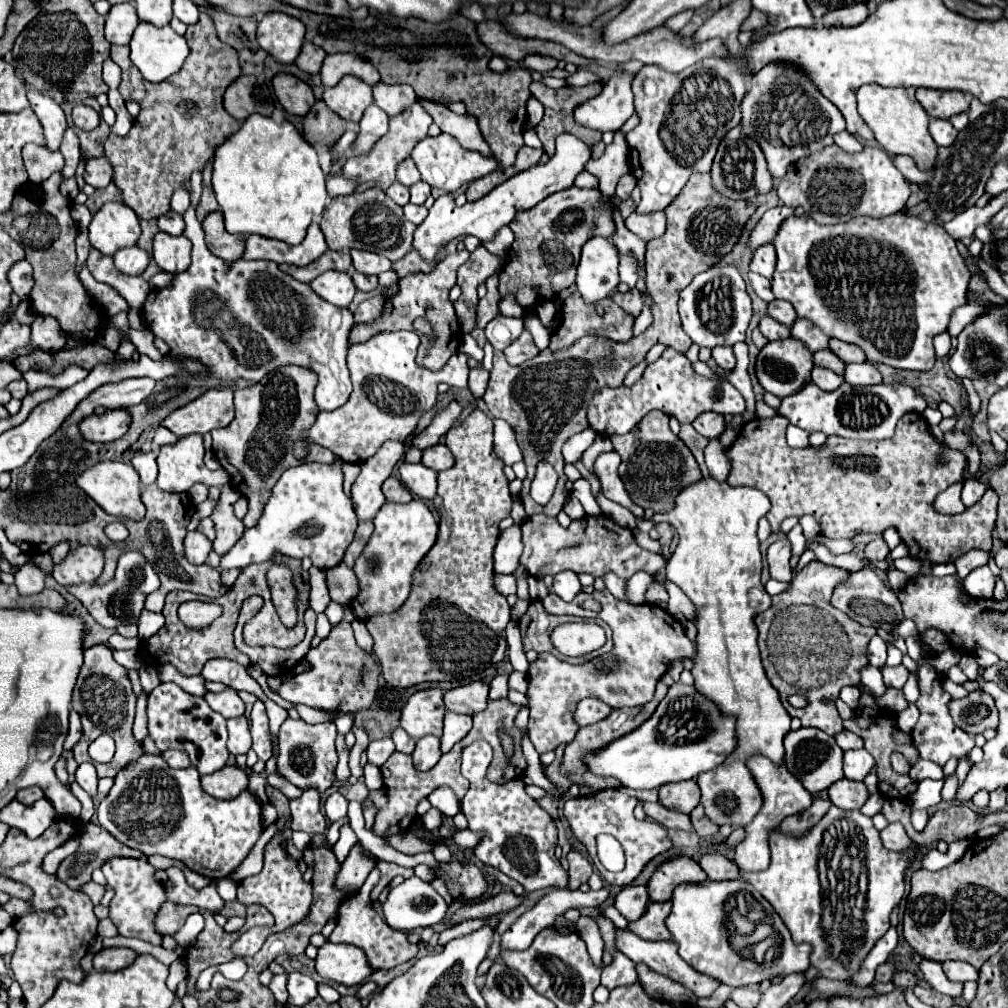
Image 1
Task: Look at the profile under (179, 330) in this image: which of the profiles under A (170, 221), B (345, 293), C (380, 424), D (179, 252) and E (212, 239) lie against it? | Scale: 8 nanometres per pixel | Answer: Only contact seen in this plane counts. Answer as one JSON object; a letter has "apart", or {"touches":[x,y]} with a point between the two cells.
{"A":{"touches":[183,223]},"B":{"touches":[324,299]},"C":{"touches":[351,385]},"D":{"touches":[190,254]},"E":{"touches":[215,254]}}

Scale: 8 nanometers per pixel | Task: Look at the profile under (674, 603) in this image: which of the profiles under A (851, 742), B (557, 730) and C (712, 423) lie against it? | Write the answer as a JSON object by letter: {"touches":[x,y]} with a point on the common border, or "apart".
{"A":"apart","B":{"touches":[668,611]},"C":"apart"}

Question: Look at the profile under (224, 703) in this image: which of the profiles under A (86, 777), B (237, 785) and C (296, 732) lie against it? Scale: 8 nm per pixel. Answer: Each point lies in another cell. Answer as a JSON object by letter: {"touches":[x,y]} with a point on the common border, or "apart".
{"A":"apart","B":"apart","C":"apart"}

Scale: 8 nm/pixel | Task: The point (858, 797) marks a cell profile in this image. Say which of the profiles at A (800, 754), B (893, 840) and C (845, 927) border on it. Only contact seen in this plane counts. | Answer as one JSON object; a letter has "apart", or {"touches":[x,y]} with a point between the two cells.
{"A":{"touches":[835,782]},"B":"apart","C":{"touches":[845,808]}}

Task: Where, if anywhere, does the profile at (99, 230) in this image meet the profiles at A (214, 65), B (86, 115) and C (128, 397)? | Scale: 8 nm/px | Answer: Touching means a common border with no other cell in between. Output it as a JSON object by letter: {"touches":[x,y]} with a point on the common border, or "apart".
{"A":{"touches":[131,209]},"B":"apart","C":"apart"}

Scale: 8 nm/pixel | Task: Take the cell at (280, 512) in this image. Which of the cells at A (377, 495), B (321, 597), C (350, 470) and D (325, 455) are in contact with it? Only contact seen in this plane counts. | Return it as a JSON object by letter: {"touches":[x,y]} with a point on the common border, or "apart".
{"A":{"touches":[354,508]},"B":{"touches":[318,567]},"C":{"touches":[343,480]},"D":{"touches":[320,462]}}

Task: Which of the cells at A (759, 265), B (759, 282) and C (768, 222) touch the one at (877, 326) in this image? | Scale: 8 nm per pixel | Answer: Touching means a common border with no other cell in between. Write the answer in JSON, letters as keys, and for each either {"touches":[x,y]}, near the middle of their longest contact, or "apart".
{"A":{"touches":[776,259]},"B":{"touches":[772,289]},"C":{"touches":[780,226]}}

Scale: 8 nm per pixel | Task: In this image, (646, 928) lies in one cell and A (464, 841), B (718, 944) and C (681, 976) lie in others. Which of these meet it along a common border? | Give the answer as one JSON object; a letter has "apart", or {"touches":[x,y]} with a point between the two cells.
{"A":"apart","B":{"touches":[666,919]},"C":{"touches":[647,938]}}

